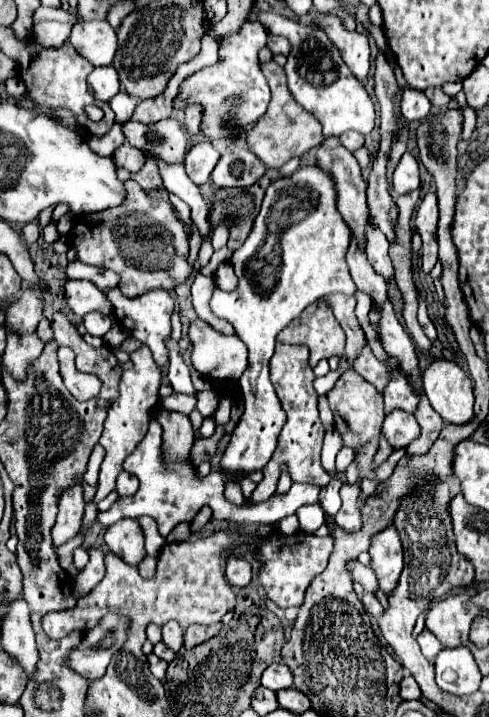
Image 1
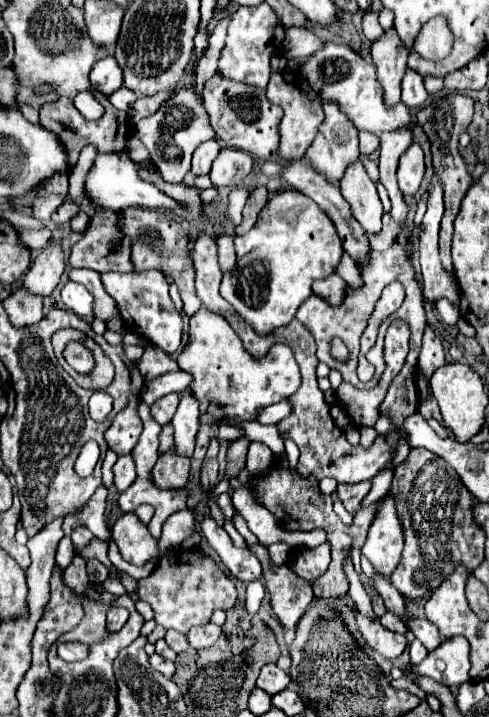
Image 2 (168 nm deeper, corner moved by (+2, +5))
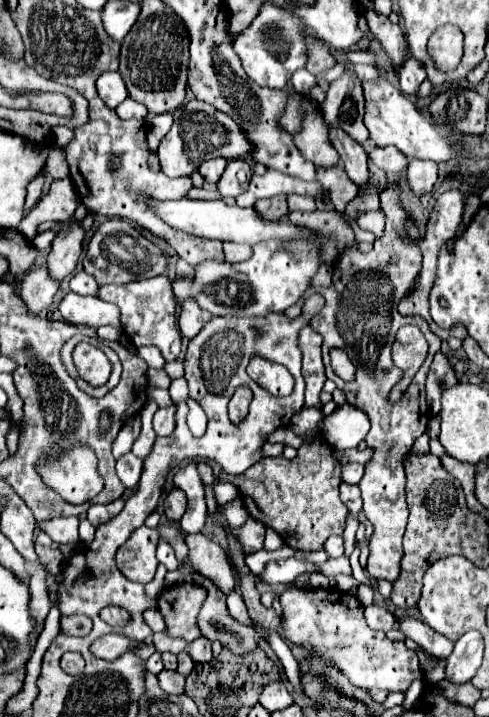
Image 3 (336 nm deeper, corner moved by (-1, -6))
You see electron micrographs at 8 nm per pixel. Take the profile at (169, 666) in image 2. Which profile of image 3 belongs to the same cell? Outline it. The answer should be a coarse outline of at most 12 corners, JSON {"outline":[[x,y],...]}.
{"outline":[[158,673],[160,687],[172,695],[184,693],[184,675]]}

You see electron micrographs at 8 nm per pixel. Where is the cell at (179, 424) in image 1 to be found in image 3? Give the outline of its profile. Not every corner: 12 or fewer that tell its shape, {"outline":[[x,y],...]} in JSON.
{"outline":[[178,487],[168,493],[164,513],[178,521],[186,507],[186,495]]}

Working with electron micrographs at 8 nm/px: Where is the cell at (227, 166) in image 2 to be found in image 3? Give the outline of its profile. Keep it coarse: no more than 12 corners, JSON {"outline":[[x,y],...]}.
{"outline":[[244,159],[228,161],[218,191],[222,197],[244,193],[252,169]]}

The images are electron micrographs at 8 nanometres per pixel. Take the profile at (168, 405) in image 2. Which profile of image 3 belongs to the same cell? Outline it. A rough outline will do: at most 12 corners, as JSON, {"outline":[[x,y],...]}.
{"outline":[[162,407],[154,415],[156,435],[172,435],[176,407]]}

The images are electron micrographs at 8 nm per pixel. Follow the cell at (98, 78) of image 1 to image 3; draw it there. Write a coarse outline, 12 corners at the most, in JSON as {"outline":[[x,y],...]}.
{"outline":[[118,71],[100,75],[96,91],[110,109],[128,97]]}

